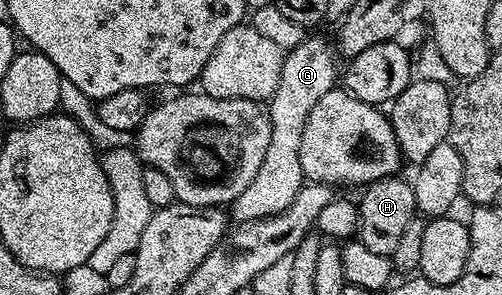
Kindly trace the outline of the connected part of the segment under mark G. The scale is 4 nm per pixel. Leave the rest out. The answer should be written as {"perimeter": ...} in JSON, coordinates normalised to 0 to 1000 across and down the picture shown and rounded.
{"perimeter":[[[610,119],[596,156],[574,166],[566,180],[552,247],[552,298],[532,342],[540,400],[540,481],[532,481],[532,522],[524,522],[524,563],[516,563],[516,590],[500,603],[500,631],[476,658],[476,671],[460,695],[464,732],[472,753],[522,746],[534,732],[556,725],[588,685],[600,627],[610,620],[604,576],[596,563],[596,492],[604,481],[604,427],[612,427],[612,400],[627,363],[627,346],[643,332],[663,302],[675,271],[673,193],[667,163],[639,122]]]}

